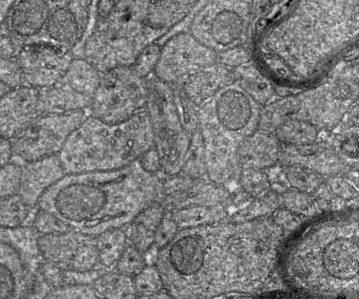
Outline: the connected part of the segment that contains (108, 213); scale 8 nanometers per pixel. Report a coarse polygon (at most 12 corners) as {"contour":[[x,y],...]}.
{"contour":[[137,158],[66,174],[37,208],[99,236],[162,200]]}

